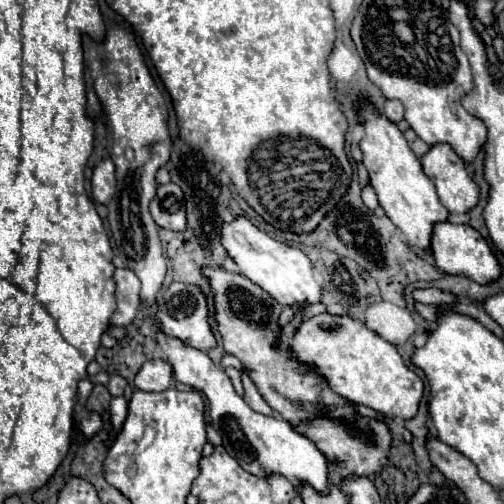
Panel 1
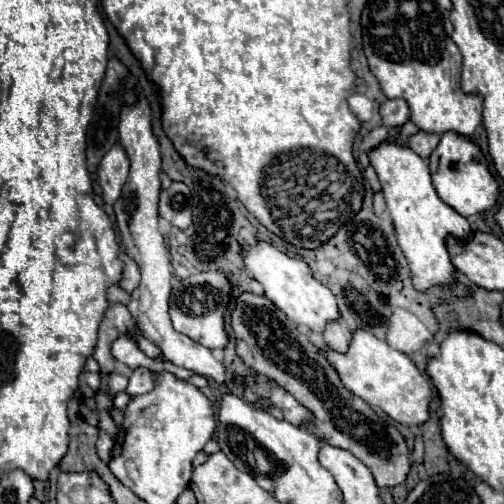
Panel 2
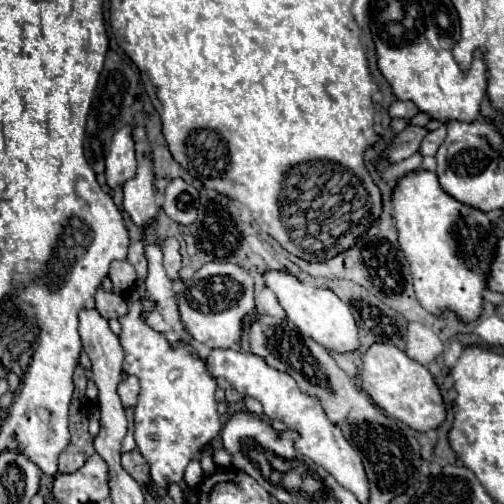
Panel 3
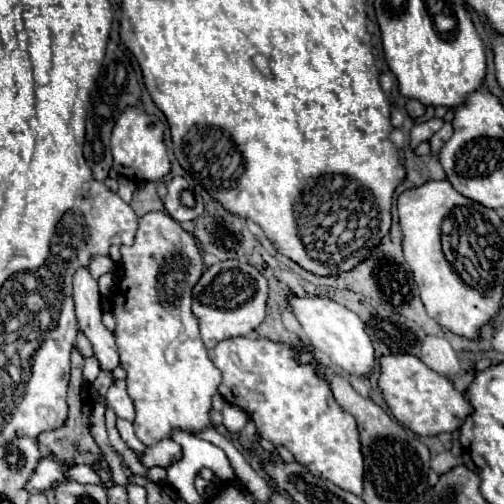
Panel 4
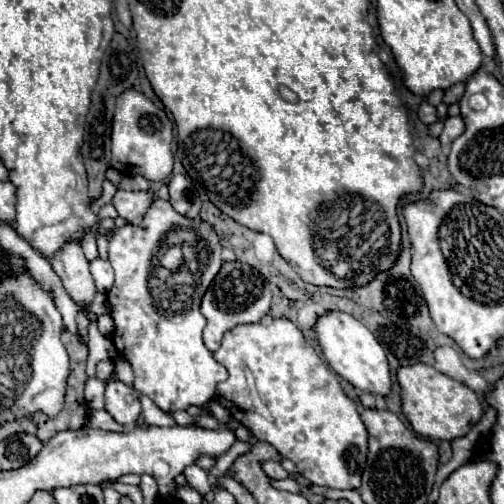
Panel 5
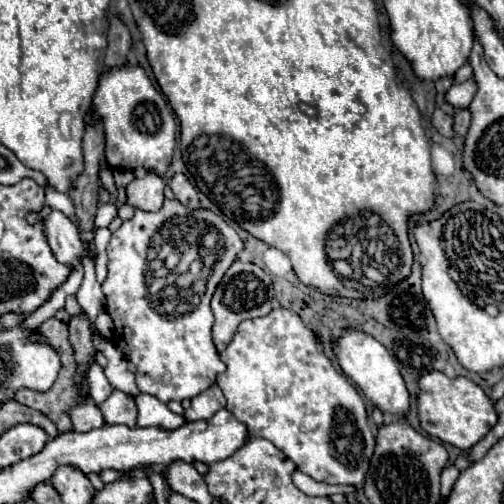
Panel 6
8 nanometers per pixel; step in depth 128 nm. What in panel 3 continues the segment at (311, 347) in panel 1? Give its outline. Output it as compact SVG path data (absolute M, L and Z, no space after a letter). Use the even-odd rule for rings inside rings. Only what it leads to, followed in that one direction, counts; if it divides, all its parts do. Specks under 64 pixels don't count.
M374 342L362 358L362 372L358 374L360 390L366 392L386 414L408 424L418 432L438 428L446 418L444 402L432 374L420 364L408 358L402 350L386 342Z

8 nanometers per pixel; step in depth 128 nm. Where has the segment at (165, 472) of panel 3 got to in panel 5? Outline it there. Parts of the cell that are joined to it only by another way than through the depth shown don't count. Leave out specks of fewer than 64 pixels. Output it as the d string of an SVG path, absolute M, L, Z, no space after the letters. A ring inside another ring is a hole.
M154 200L152 202L152 206L148 208L148 212L144 214L144 224L142 226L126 224L110 240L108 254L110 254L110 264L112 264L114 272L116 272L116 282L114 282L112 290L106 294L108 296L108 304L110 304L110 316L114 318L114 324L116 324L114 334L112 334L112 342L114 342L116 350L118 350L118 354L132 364L132 370L134 370L134 388L140 394L148 396L162 412L174 414L178 410L188 410L190 406L204 406L208 400L214 398L214 390L216 390L218 382L222 382L222 380L228 378L226 368L212 358L212 352L202 342L202 330L206 326L206 320L200 314L200 298L202 298L204 290L208 288L208 284L212 282L212 278L216 276L216 272L222 266L220 250L222 248L218 244L218 236L212 230L212 226L208 226L208 224L196 224L196 222L180 216L166 200ZM174 228L190 228L190 230L200 232L200 236L206 230L204 242L206 242L206 248L208 248L210 256L208 256L206 270L200 276L200 284L198 284L194 296L190 296L190 298L174 298L172 304L158 306L158 302L154 302L154 298L152 298L152 294L148 290L148 276L152 272L152 258L158 254L158 248L160 248L162 240Z

